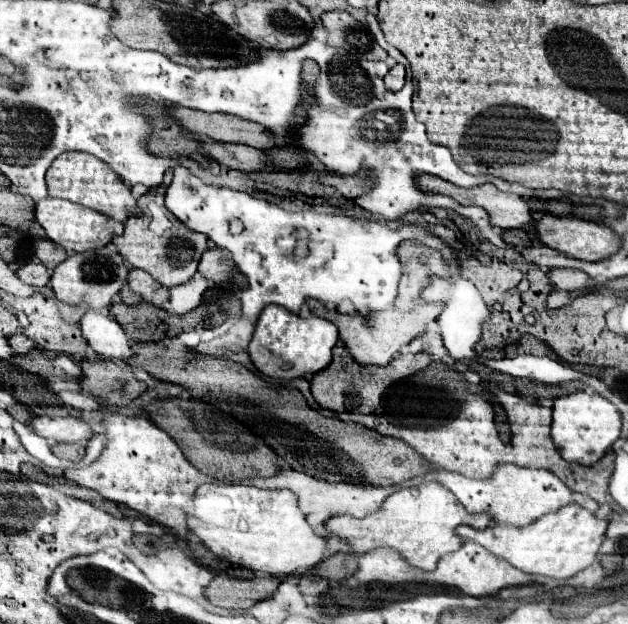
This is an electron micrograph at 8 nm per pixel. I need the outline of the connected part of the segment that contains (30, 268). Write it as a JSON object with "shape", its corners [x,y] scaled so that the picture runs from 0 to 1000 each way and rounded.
{"shape":[[[49,418],[49,421],[43,421],[43,425],[27,431],[27,444],[37,454],[53,457],[53,460],[72,460],[78,454],[78,447],[81,447],[78,438],[81,434],[68,421],[62,421],[62,418]]]}

